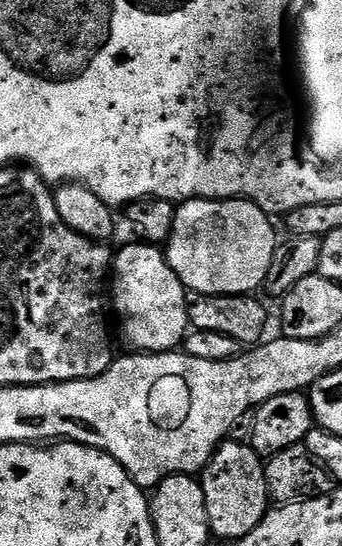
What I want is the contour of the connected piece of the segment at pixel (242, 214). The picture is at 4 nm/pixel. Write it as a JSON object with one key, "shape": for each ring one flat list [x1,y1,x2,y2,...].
{"shape":[[192,198,188,202,181,203,174,211,174,223,172,224,172,232,170,233,169,242,165,243,164,253,168,264,172,268,172,272,176,272,176,276,182,282,182,285,186,287,187,291,194,294,241,294,243,296,249,295,254,292,257,286,261,287,266,281,268,276,268,268,272,268,272,260,274,259,274,253,278,251,280,245,280,237,274,231,271,215,262,210,254,202,249,200,243,200,240,198]]}

